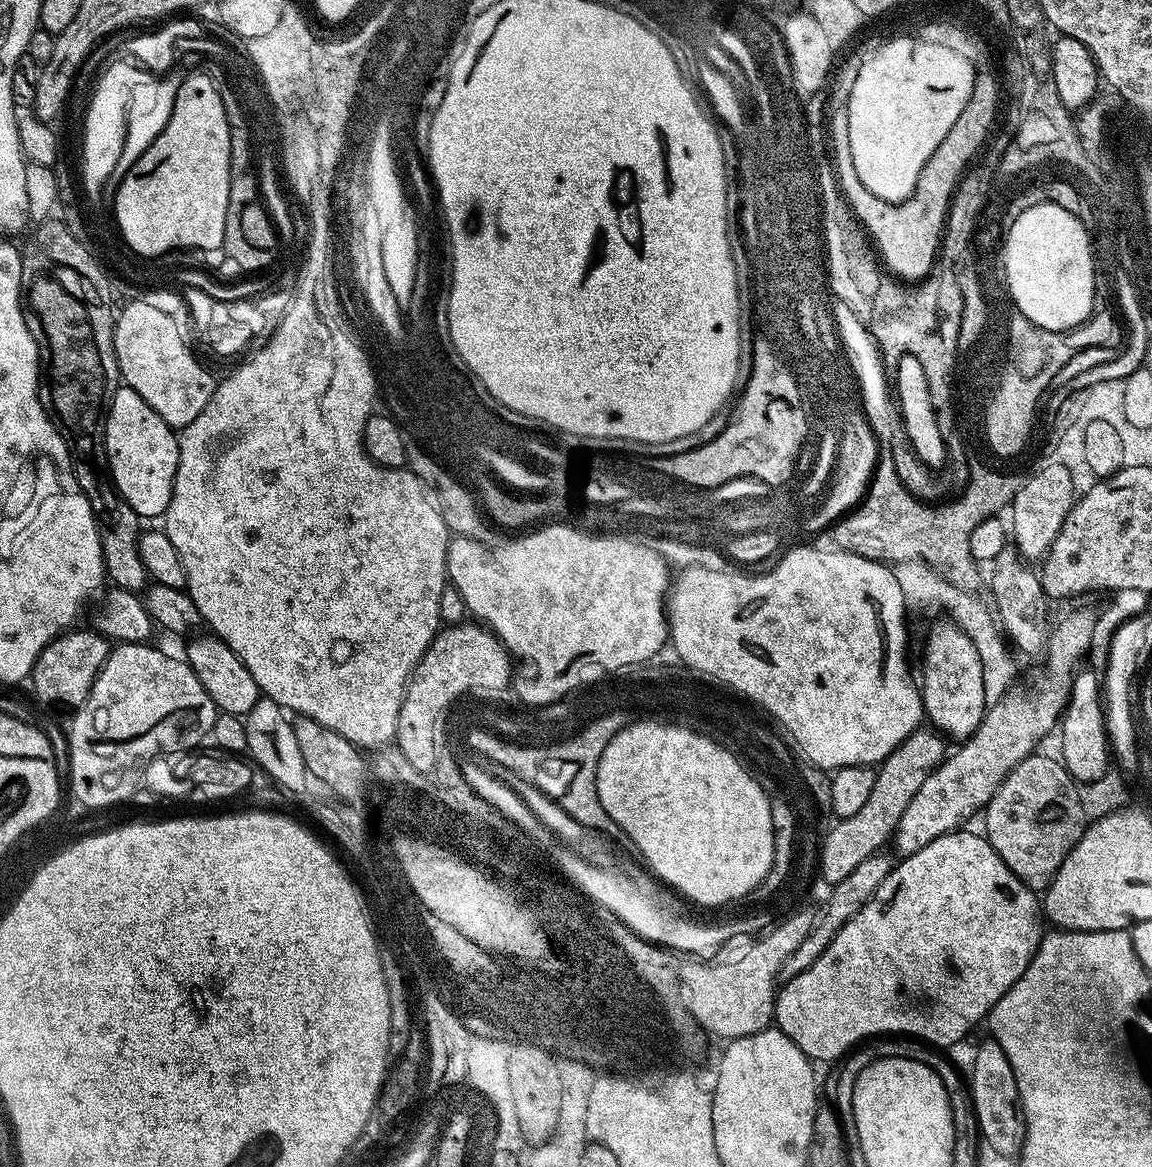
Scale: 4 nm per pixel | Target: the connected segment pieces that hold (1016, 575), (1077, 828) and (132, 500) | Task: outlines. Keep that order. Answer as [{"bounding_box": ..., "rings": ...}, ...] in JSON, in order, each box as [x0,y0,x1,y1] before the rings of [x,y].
[{"bounding_box":[988,546,1050,658],"rings":[[[1007,546],[1001,550],[1001,552],[998,554],[997,558],[992,562],[992,576],[988,578],[988,586],[990,582],[990,596],[995,600],[996,606],[997,606],[997,612],[998,612],[998,620],[999,625],[1001,626],[1001,629],[1003,630],[1003,633],[1014,642],[1015,646],[1024,654],[1028,656],[1036,656],[1036,658],[1041,657],[1044,652],[1047,651],[1048,647],[1048,633],[1050,631],[1050,619],[1048,620],[1046,616],[1046,603],[1048,603],[1048,597],[1045,595],[1044,590],[1041,586],[1041,582],[1039,579],[1039,575],[1032,569],[1032,571],[1029,569],[1031,568],[1029,565],[1025,564],[1025,561],[1021,558],[1019,552],[1016,551],[1015,547]]]},{"bounding_box":[982,754,1086,890],"rings":[[[1033,754],[1014,770],[998,786],[994,798],[990,798],[988,807],[982,813],[983,831],[992,848],[1006,862],[1013,874],[1033,890],[1043,890],[1048,887],[1052,877],[1056,875],[1060,863],[1068,857],[1068,851],[1080,841],[1086,827],[1086,813],[1080,801],[1080,788],[1059,759],[1051,760],[1048,756]]]},{"bounding_box":[104,386,180,518],"rings":[[[126,386],[117,388],[112,405],[108,411],[108,421],[104,427],[104,452],[108,455],[111,483],[116,485],[120,497],[126,501],[132,509],[142,518],[148,516],[163,517],[174,490],[174,478],[178,470],[178,458],[180,457],[180,441],[177,433],[142,402],[142,397],[134,394]]]}]

